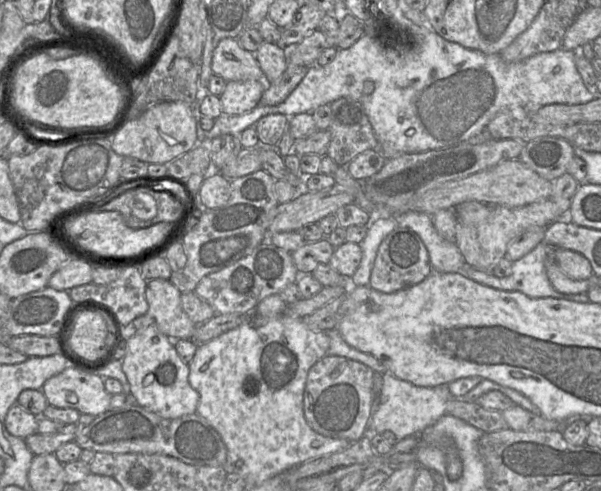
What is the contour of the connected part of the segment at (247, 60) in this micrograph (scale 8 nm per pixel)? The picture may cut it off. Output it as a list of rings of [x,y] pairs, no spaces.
[[[226,37],[219,41],[212,54],[211,69],[225,81],[264,81],[255,53],[245,50],[237,38]]]

